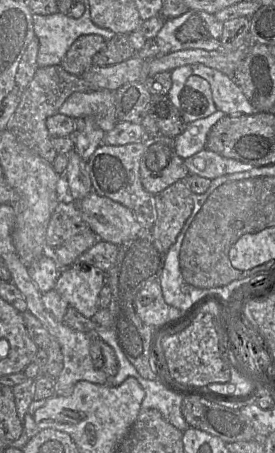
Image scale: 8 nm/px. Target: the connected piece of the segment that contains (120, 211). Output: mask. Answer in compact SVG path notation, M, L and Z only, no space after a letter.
M95 192L77 202L90 230L103 241L121 246L144 231L134 211Z

